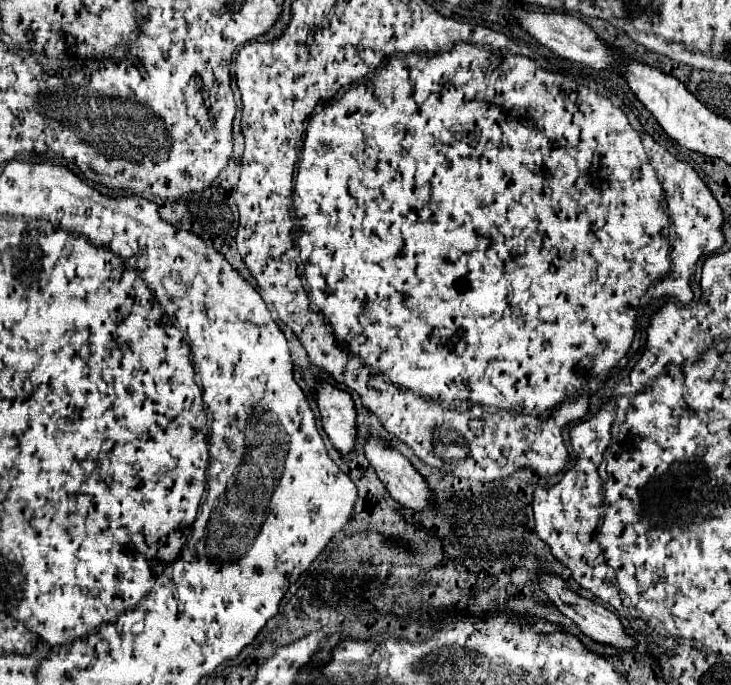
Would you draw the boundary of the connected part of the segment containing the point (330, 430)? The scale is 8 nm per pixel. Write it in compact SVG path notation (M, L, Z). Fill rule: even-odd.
M318 382L314 394L322 428L340 452L352 452L356 444L356 410L350 394L328 382Z

